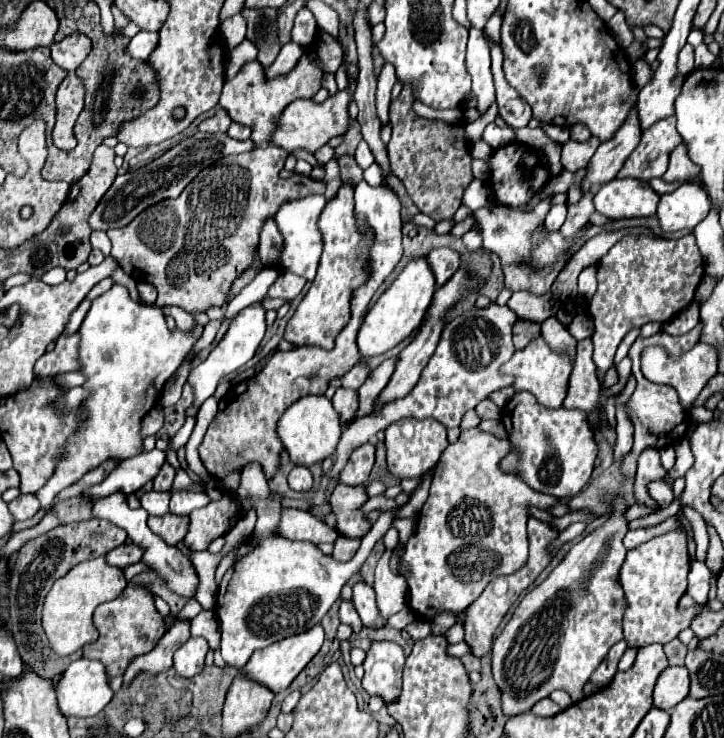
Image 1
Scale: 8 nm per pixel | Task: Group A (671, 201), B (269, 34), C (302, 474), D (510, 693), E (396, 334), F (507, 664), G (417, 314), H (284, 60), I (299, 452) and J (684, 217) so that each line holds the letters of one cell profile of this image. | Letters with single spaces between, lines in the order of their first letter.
A J
B
C
D F
E G
H
I

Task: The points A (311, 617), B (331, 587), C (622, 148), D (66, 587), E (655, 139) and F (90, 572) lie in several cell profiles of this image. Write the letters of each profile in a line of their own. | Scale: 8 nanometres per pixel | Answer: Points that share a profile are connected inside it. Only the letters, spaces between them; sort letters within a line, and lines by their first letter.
A B
C
D F
E

